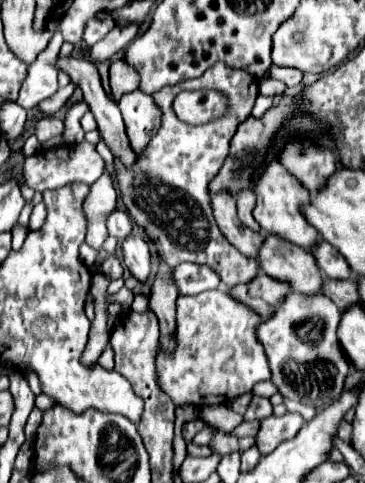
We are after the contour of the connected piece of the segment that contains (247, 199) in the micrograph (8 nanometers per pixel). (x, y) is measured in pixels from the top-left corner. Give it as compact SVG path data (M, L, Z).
M252 191L240 193L240 197L238 197L238 217L240 217L240 221L242 221L246 227L250 227L252 231L260 231L260 225L258 225L258 223L254 221L254 217L252 217L254 205L256 205L256 195L254 195Z

